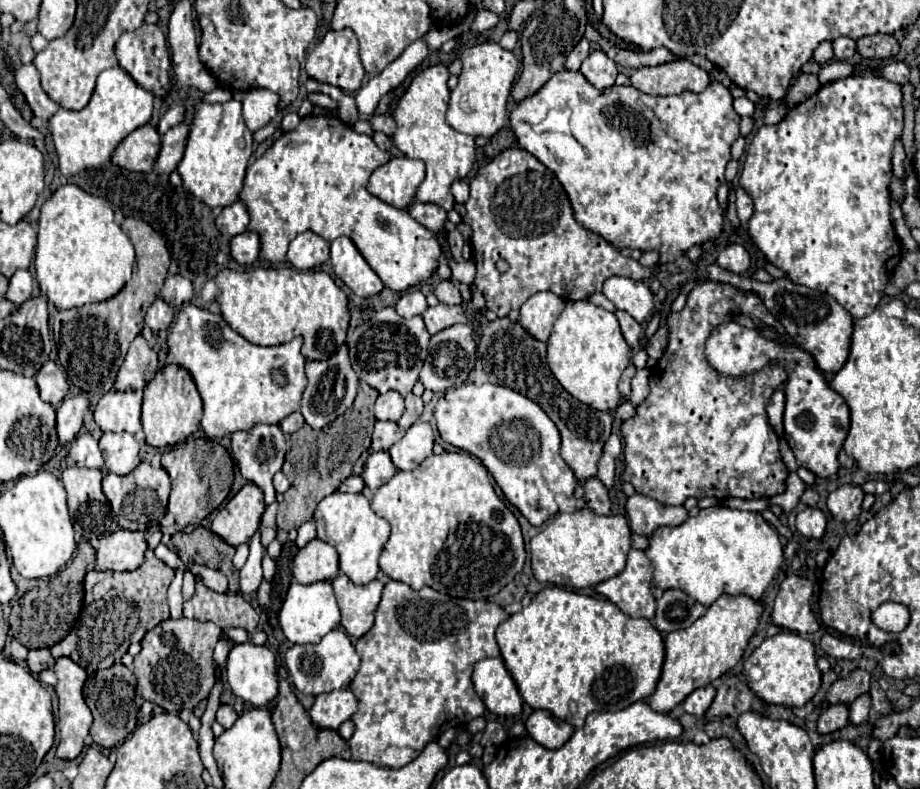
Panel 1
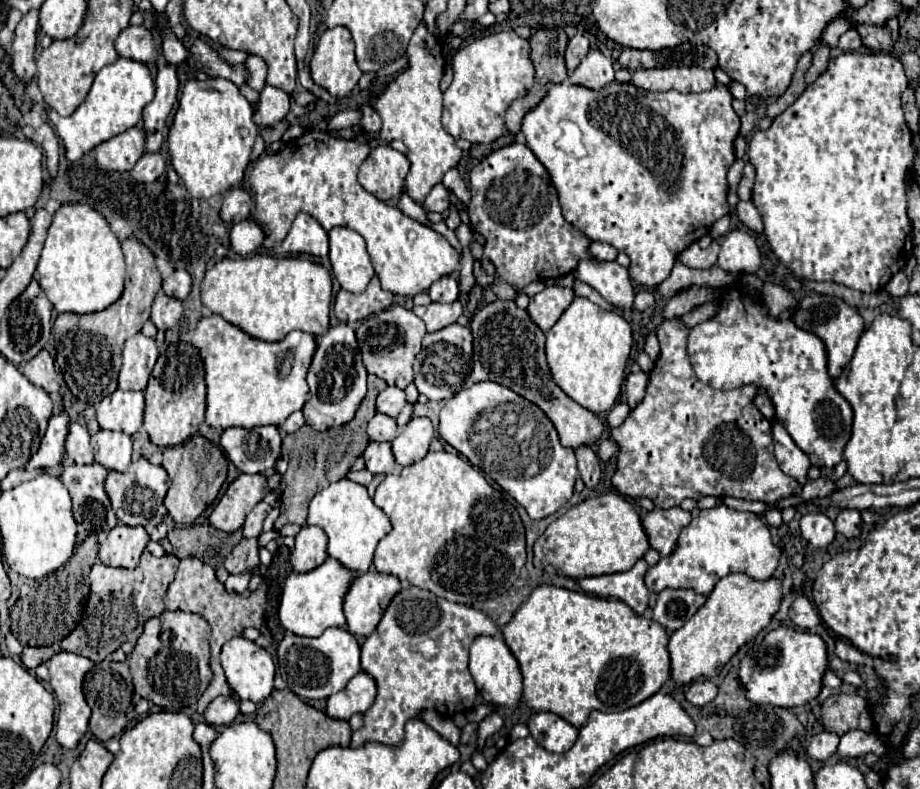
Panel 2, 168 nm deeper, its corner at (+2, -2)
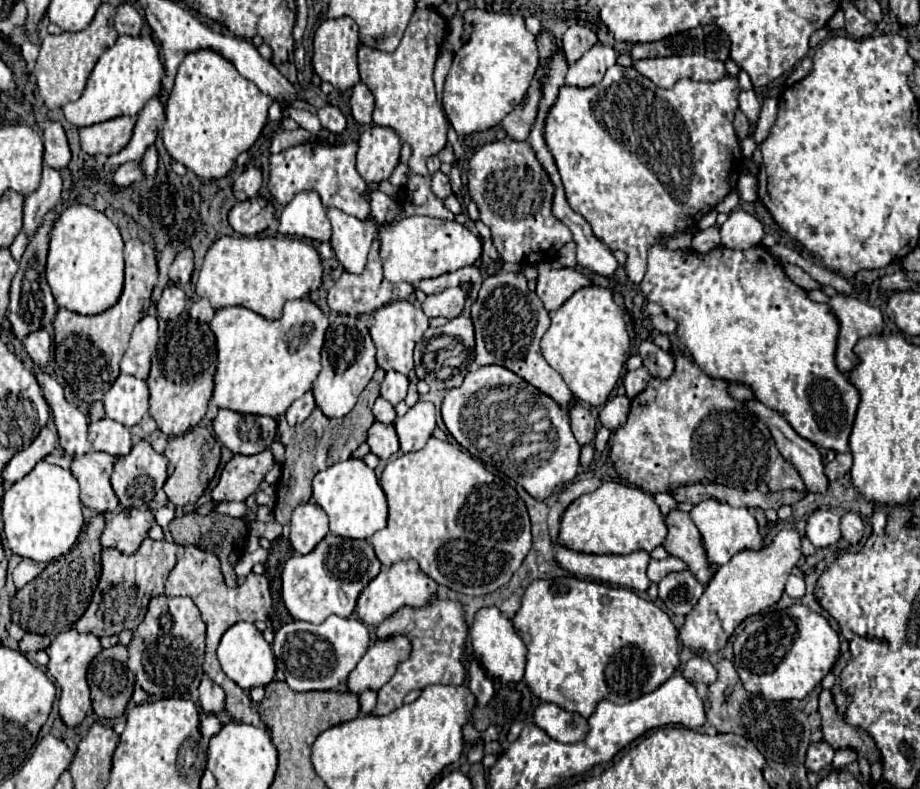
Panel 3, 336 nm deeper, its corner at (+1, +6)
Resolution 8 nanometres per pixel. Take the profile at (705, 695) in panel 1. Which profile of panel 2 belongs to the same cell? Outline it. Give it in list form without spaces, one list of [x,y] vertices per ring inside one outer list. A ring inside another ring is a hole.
[[[696,680],[696,682],[690,684],[690,688],[686,690],[684,696],[686,696],[686,700],[688,700],[692,706],[702,708],[702,706],[706,706],[708,702],[714,700],[716,692],[718,692],[718,688],[716,688],[710,680]]]

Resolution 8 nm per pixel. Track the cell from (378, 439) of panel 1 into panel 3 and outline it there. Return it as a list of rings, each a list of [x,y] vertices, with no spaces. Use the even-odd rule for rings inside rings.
[[[377,398],[375,400],[375,404],[373,404],[373,414],[375,414],[375,420],[379,420],[379,422],[383,422],[383,424],[393,424],[393,420],[395,420],[395,408],[393,408],[393,404],[391,402],[387,402],[385,398]]]

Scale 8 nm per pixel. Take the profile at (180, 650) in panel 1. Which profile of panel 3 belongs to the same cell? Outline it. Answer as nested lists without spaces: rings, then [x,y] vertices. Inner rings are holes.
[[[187,596],[153,598],[127,648],[127,666],[147,694],[159,698],[191,698],[203,676],[205,654],[205,624],[195,602]]]

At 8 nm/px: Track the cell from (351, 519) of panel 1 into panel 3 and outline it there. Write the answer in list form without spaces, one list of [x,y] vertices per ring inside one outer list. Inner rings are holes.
[[[361,458],[337,462],[313,478],[313,500],[327,512],[329,530],[343,538],[371,538],[377,530],[387,526],[385,492],[373,472]]]

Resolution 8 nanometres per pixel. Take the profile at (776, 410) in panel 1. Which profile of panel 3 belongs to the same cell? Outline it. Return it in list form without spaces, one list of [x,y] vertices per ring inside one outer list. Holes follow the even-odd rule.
[[[731,382],[731,384],[729,384],[727,392],[729,392],[729,396],[731,396],[731,398],[741,400],[741,402],[743,402],[743,400],[751,400],[751,398],[753,398],[753,392],[751,392],[751,388],[749,388],[749,386],[735,384],[735,382]]]

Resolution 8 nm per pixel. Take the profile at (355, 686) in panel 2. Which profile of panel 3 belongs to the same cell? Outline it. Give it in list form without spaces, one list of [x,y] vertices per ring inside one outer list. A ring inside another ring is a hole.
[[[397,634],[389,638],[377,638],[357,668],[349,674],[349,692],[361,694],[363,690],[379,690],[397,670],[397,666],[409,658],[411,642],[407,636]]]

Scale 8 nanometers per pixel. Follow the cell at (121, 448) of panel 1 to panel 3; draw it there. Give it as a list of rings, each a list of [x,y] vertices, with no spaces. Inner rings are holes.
[[[101,418],[95,424],[91,424],[89,430],[95,430],[95,438],[93,438],[95,450],[101,450],[113,456],[123,456],[131,452],[131,436],[123,424],[111,418]]]

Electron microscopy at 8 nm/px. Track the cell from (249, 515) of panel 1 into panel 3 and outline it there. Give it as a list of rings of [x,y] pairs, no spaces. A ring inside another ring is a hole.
[[[263,450],[253,456],[235,454],[223,468],[217,486],[211,490],[215,502],[221,500],[237,500],[243,502],[247,496],[257,492],[265,474],[273,466],[271,450]]]

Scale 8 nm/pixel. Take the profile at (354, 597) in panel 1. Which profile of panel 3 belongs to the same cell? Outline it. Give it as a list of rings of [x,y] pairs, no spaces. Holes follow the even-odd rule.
[[[405,560],[405,562],[399,562],[391,568],[381,570],[379,578],[375,578],[375,582],[369,582],[367,590],[363,590],[363,594],[359,596],[357,614],[365,624],[379,626],[381,622],[391,618],[401,608],[423,608],[423,606],[427,606],[429,600],[437,596],[437,588],[439,588],[439,584],[433,578],[429,578],[427,574],[423,574],[415,560]]]

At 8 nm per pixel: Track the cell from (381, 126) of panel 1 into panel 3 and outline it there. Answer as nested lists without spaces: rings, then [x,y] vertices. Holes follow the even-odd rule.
[[[363,82],[353,86],[353,94],[351,94],[349,104],[351,104],[351,114],[359,124],[371,124],[371,120],[373,120],[371,114],[373,114],[375,102],[373,102],[371,90]]]

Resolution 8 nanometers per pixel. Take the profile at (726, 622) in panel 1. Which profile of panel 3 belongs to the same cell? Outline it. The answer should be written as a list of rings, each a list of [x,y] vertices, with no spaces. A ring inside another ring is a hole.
[[[795,528],[779,530],[777,536],[773,536],[773,540],[759,550],[737,552],[727,564],[717,568],[715,576],[705,586],[705,592],[699,598],[695,610],[687,614],[687,620],[679,632],[683,646],[693,650],[703,648],[707,652],[721,650],[737,624],[741,624],[751,614],[759,614],[781,598],[787,576],[797,566],[801,556],[801,534]]]

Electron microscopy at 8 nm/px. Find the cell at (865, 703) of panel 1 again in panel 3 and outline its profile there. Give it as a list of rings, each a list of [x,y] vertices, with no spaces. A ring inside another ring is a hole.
[[[837,750],[835,752],[835,758],[833,758],[833,770],[843,770],[853,760],[855,760],[855,752],[853,750]]]

